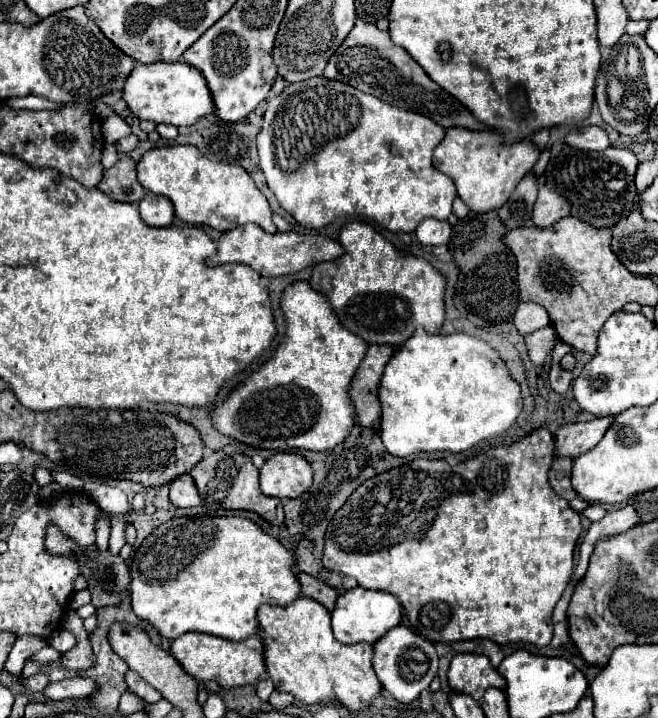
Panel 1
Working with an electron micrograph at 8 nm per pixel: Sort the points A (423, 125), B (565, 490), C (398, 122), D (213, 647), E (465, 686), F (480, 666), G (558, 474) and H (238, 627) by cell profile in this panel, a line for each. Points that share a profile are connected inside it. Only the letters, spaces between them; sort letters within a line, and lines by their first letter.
A C
B G
D
E F
H

